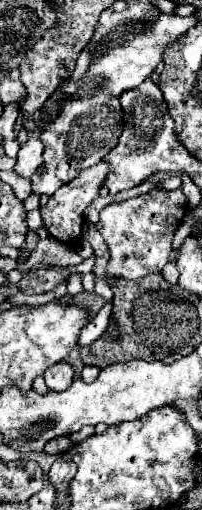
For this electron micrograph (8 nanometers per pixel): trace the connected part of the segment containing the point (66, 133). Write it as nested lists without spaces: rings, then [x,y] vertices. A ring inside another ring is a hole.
[[[102,90],[92,92],[82,100],[68,100],[58,114],[58,120],[42,134],[44,150],[44,172],[36,172],[32,182],[32,194],[52,196],[60,186],[68,184],[78,172],[98,164],[118,142],[122,132],[122,108],[118,98],[108,98]]]

